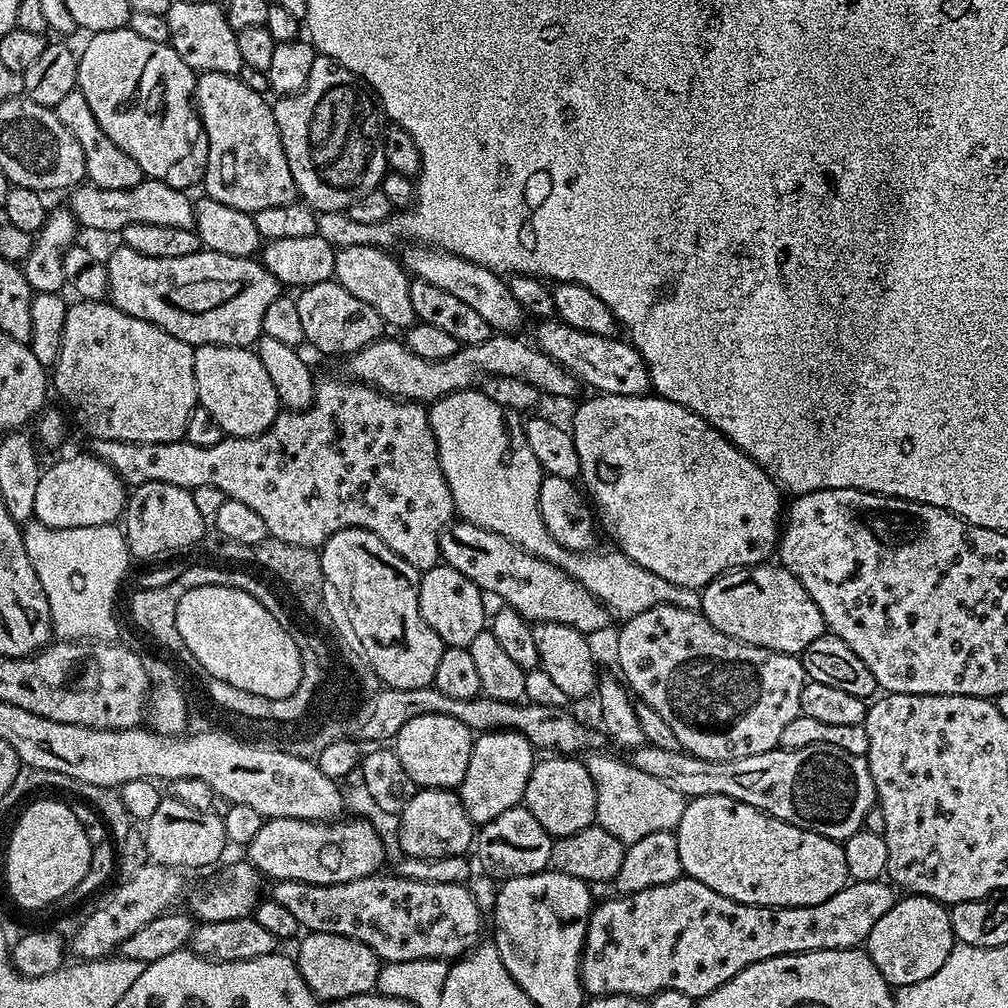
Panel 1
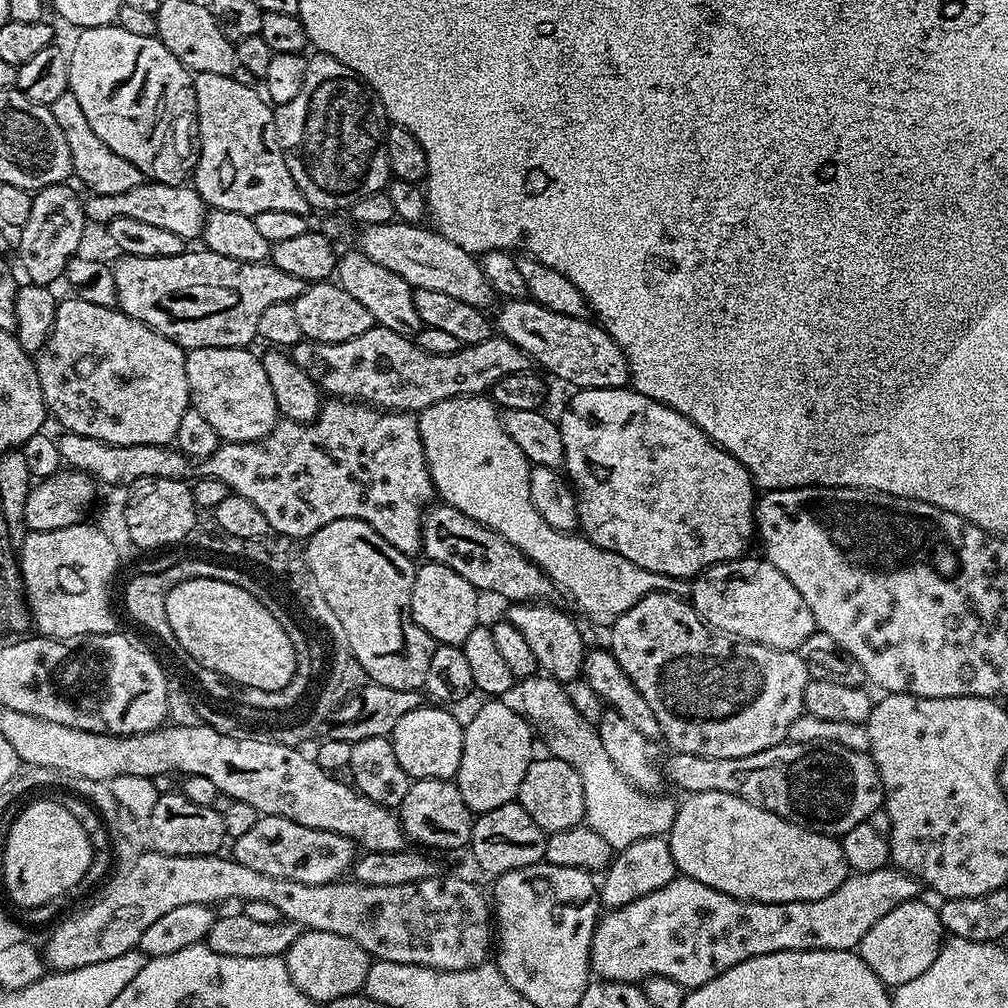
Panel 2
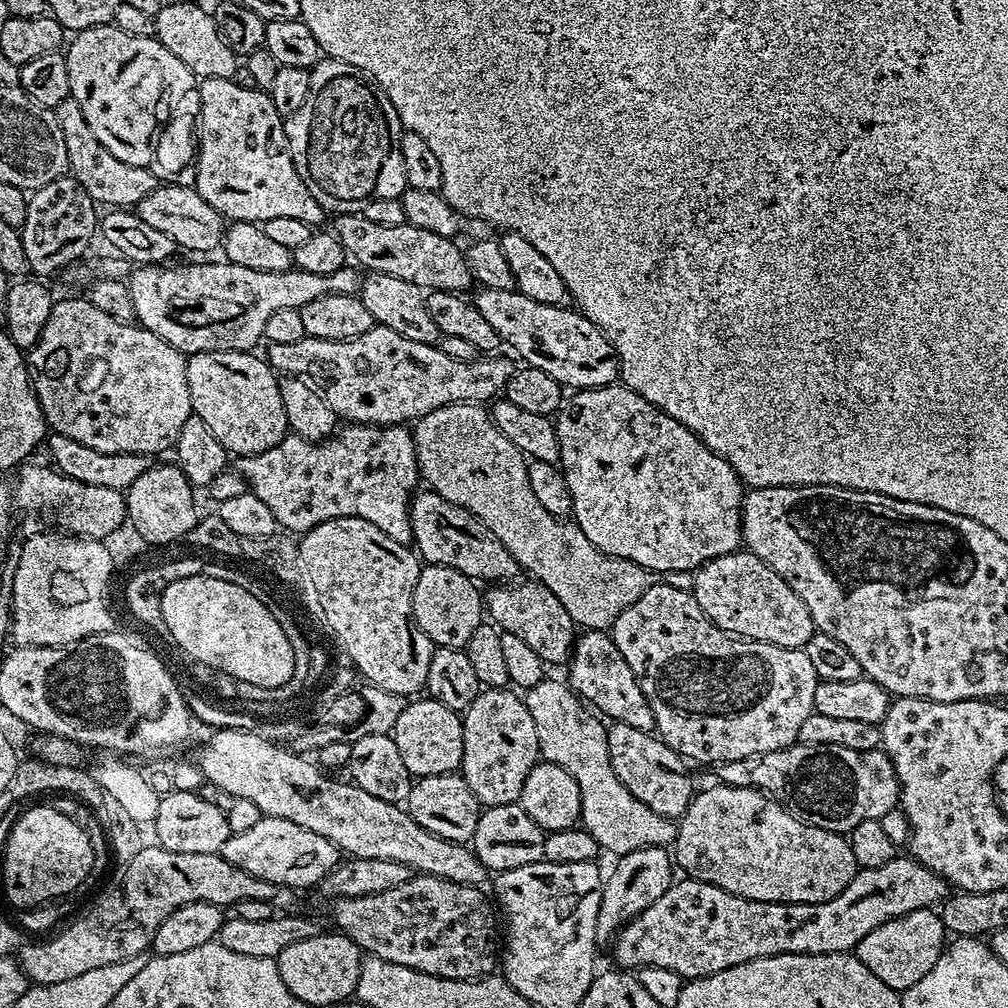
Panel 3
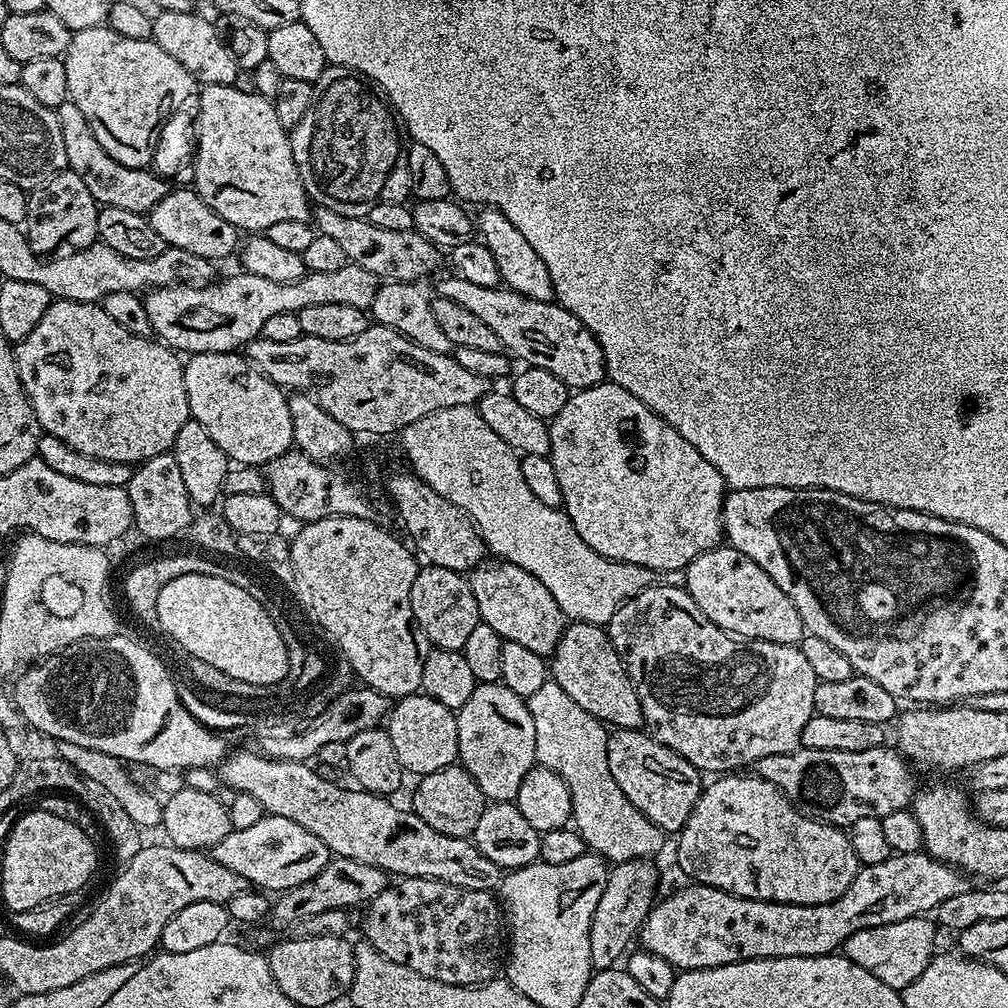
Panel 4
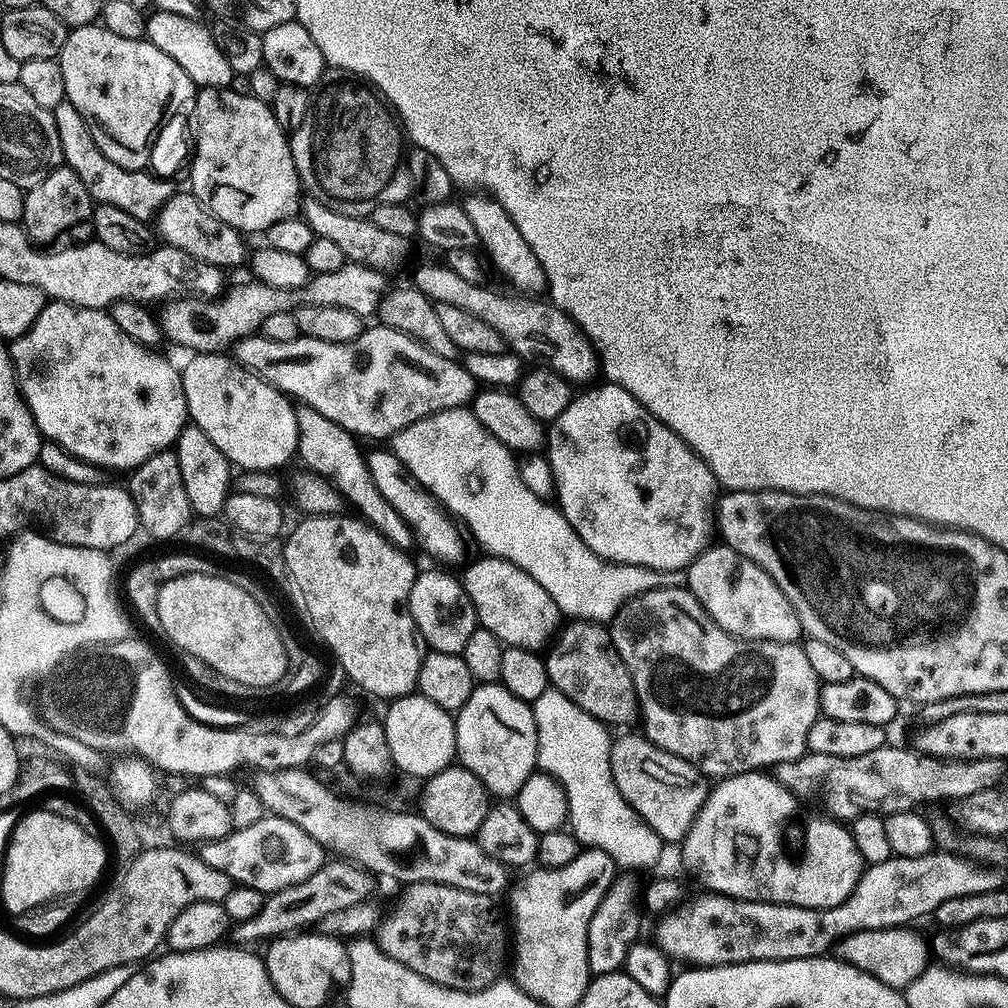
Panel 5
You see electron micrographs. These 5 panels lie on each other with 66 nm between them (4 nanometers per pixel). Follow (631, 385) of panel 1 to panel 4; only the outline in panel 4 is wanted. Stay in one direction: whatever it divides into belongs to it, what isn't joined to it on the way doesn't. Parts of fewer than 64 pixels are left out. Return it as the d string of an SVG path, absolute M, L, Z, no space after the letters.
M447 275L439 277L441 280L436 284L435 295L450 298L450 302L458 302L458 306L466 306L466 310L482 318L516 360L525 360L523 363L533 368L550 370L550 374L558 375L572 390L592 388L605 381L607 369L602 346L594 334L590 334L590 330L586 330L586 326L582 326L582 322L578 322L578 318L574 318L574 314L559 302L536 301L533 296L523 296L507 286L474 286L474 282L466 282L466 278Z

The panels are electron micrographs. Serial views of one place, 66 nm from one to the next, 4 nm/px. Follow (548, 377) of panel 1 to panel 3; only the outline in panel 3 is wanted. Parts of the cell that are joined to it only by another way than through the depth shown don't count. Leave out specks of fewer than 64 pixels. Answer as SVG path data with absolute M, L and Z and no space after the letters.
M374 326L370 330L366 330L366 334L355 336L352 340L323 340L322 338L305 336L304 339L293 344L268 344L266 350L268 350L266 359L277 373L299 376L300 379L308 381L321 396L326 398L330 410L334 410L341 421L354 424L378 424L381 426L399 424L404 426L409 422L422 419L426 414L430 414L442 406L450 406L451 404L479 404L484 406L489 402L495 401L507 389L508 379L512 377L514 371L514 365L506 357L500 356L501 354L488 354L483 358L477 358L472 361L460 361L458 358L450 357L450 355L444 353L436 344L423 344L422 342L411 341L408 338L404 338L402 334L395 333L394 330L381 326Z

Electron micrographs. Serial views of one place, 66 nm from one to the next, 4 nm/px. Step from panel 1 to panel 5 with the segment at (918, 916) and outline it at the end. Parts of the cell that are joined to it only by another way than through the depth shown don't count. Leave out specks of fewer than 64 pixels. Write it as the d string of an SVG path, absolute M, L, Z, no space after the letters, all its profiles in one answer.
M908 926L898 928L867 928L840 937L834 948L835 959L845 960L850 966L878 978L886 986L903 990L913 984L930 964L927 944Z

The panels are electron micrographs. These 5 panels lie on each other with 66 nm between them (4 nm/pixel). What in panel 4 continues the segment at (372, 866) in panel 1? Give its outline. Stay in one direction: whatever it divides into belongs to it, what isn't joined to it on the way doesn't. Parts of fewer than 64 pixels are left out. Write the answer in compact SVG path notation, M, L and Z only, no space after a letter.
M271 814L264 815L247 830L233 830L210 849L210 855L213 860L226 866L226 870L242 874L249 885L272 894L302 886L302 882L310 882L310 878L320 873L330 859L328 847L322 838L310 834L310 830L298 826L298 822L290 822L290 818Z

